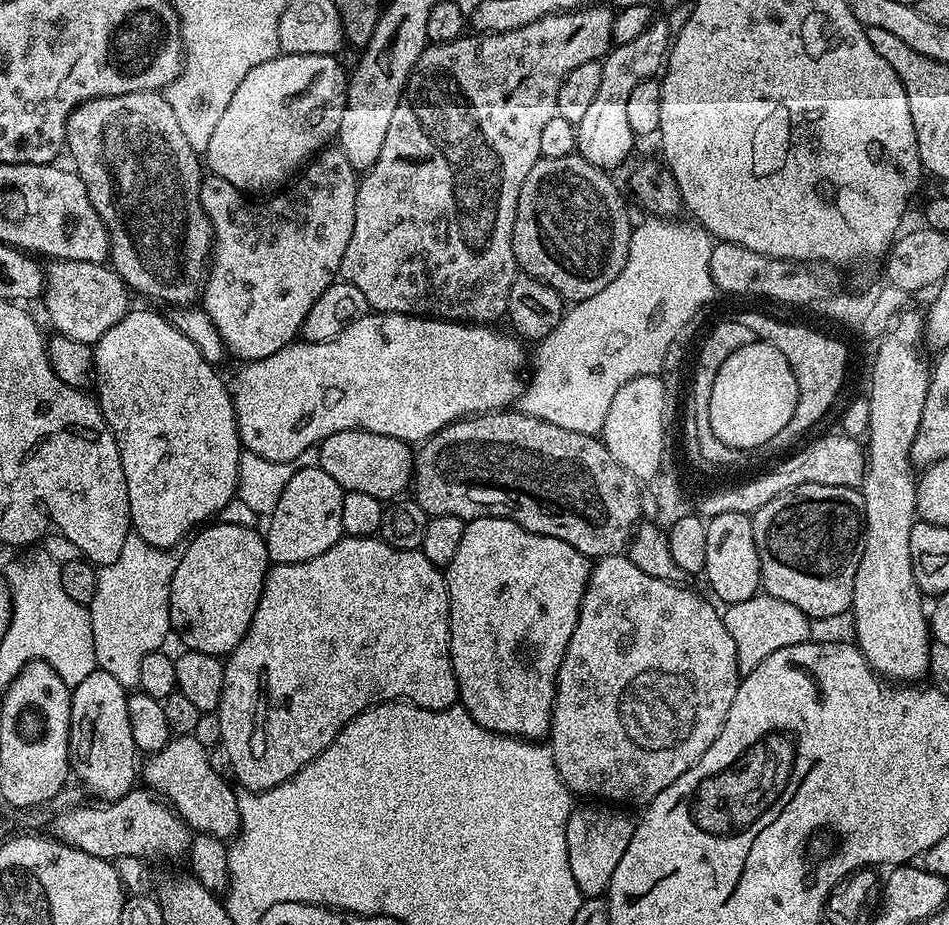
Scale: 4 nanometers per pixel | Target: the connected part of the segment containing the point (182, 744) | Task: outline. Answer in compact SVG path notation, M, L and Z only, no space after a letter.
M173 736L166 742L166 746L162 746L162 750L151 753L147 757L148 760L142 764L142 780L151 791L158 796L163 796L169 804L172 805L174 811L182 817L189 829L195 830L197 833L205 832L214 838L225 842L231 841L236 833L240 830L240 815L238 814L238 802L236 801L237 793L232 792L233 785L223 780L216 773L216 768L212 765L209 749L202 746L202 742L198 742L196 736Z

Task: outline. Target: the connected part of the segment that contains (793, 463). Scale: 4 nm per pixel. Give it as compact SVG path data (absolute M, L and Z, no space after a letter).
M837 434L820 436L812 440L801 452L793 451L789 460L781 462L777 468L748 480L745 484L736 484L733 488L720 488L717 492L708 492L697 502L695 511L705 518L718 514L746 514L752 516L766 502L778 498L778 494L794 490L803 484L818 486L846 486L860 488L866 471L866 448L857 437Z

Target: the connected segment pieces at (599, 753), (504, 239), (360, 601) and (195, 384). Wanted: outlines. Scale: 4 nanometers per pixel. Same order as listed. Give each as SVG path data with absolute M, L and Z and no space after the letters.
M624 554L601 556L592 564L592 573L588 575L588 585L582 598L578 622L574 626L574 634L570 634L562 666L558 670L556 701L552 707L550 729L554 766L565 786L577 797L599 798L616 806L646 806L654 798L658 798L658 794L662 794L662 790L666 790L670 782L686 774L686 770L690 770L690 766L694 766L694 762L698 762L698 758L702 758L702 754L710 750L714 738L718 738L730 714L730 706L734 706L734 694L738 694L738 686L742 679L738 654L735 652L734 639L731 638L730 631L723 621L721 609L711 599L703 600L698 593L684 587L683 583L671 584L662 578L650 578L650 574L638 570L638 566L634 566L634 562L630 562Z
M593 3L586 8L576 8L572 12L556 12L553 16L538 18L536 22L530 22L528 26L518 26L516 30L489 32L487 34L465 34L445 44L429 43L428 47L425 48L422 55L418 58L418 62L414 66L410 78L406 82L404 93L398 102L398 110L394 110L394 119L390 121L390 126L386 133L386 142L382 142L382 154L378 154L378 162L374 162L374 166L368 168L363 175L359 177L356 186L354 234L350 234L350 246L346 246L346 254L342 254L339 275L343 277L347 283L358 286L358 290L362 290L362 294L366 294L366 302L368 303L369 309L375 310L376 312L397 312L403 316L430 316L438 320L458 320L466 324L487 325L491 325L493 322L496 322L492 320L498 319L499 316L503 317L505 313L507 313L508 303L510 302L510 286L514 286L518 275L514 250L512 249L512 231L514 230L514 218L516 217L516 207L518 206L518 194L522 190L522 182L526 182L526 174L530 174L530 170L534 170L534 166L542 158L540 154L542 150L542 126L546 122L550 122L550 118L557 116L558 90L562 86L566 74L570 74L576 68L580 68L582 62L590 62L591 60L603 61L604 57L607 56L614 47L612 43L613 9L608 6L603 8L602 5L595 4L596 3Z
M344 536L326 554L318 554L318 558L310 558L297 564L272 564L268 577L264 580L264 589L258 598L258 606L254 610L254 618L238 646L229 652L224 660L224 689L220 699L218 715L222 726L220 744L228 755L228 764L236 775L235 783L241 789L250 792L265 792L282 782L286 782L302 766L306 766L315 756L322 754L326 746L334 742L334 738L359 713L376 704L389 702L407 702L419 708L442 710L453 707L457 703L460 691L454 678L454 666L450 658L450 618L448 617L448 581L445 573L430 562L423 552L417 550L398 550L385 540L376 536Z
M144 308L138 309L137 312L136 309L128 311L121 320L114 322L114 326L110 326L110 330L106 330L106 334L102 334L102 338L92 349L92 366L94 389L96 388L94 396L114 434L122 458L122 474L126 474L126 494L130 494L130 518L135 535L141 536L147 544L155 548L175 549L177 547L175 544L180 539L183 541L193 530L199 529L201 526L207 525L213 518L219 517L221 510L237 495L238 462L242 445L229 385L228 388L224 385L223 378L216 373L219 371L213 364L206 362L206 358L202 358L202 354L198 354L198 346L194 346L194 342L190 342L190 338L186 338L186 334L178 331L167 315L159 316L158 313L147 312Z

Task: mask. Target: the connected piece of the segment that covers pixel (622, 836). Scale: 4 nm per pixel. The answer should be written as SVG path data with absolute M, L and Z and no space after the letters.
M584 802L581 806L573 807L570 818L566 822L566 846L568 847L568 861L570 874L574 874L574 882L578 886L581 897L600 898L605 895L610 886L610 878L614 878L614 866L622 862L622 854L626 854L626 846L630 846L630 838L634 834L636 825L633 817L628 817L627 811L616 806L609 806L604 802Z

